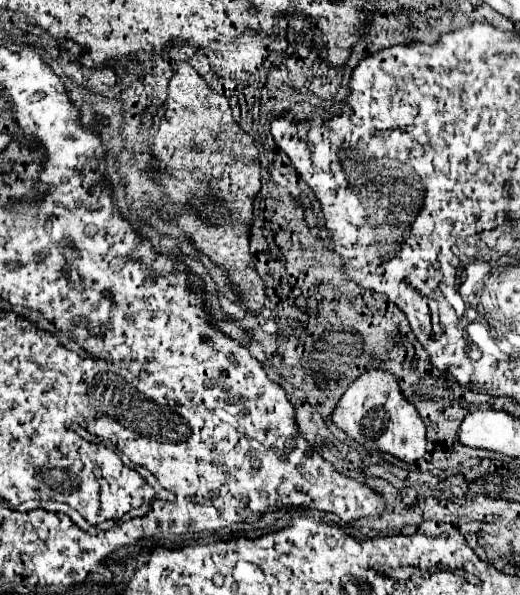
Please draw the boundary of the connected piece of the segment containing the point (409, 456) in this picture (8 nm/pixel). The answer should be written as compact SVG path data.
M369 370L349 384L333 410L333 424L369 450L381 450L407 464L417 462L427 450L425 424L411 402L405 400L397 380L383 370Z

